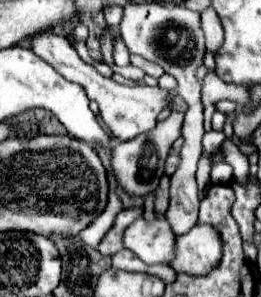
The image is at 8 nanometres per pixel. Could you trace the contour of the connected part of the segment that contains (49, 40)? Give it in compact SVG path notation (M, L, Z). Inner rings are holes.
M45 30L39 32L35 36L31 36L31 50L43 58L47 64L51 64L55 70L59 70L59 74L71 82L77 82L85 88L89 100L95 100L99 104L99 112L101 118L105 122L105 126L111 130L111 134L119 140L131 140L137 134L143 134L151 128L155 128L155 118L163 108L169 108L175 100L177 94L173 90L163 90L159 86L123 86L117 84L111 78L101 76L91 64L83 62L79 58L79 54L75 52L75 48L69 44L69 40L65 36L57 36L53 30Z

